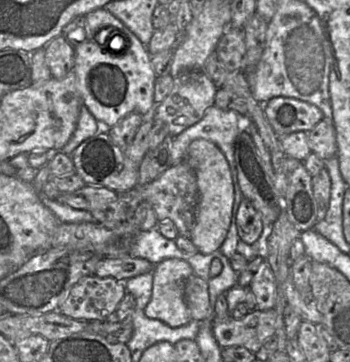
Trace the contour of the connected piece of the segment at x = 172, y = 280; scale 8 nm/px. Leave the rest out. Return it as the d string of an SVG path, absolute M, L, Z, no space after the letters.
M177 258L165 259L154 265L152 274L152 295L145 308L146 316L170 327L191 322L184 293L186 280L194 274L189 263Z

